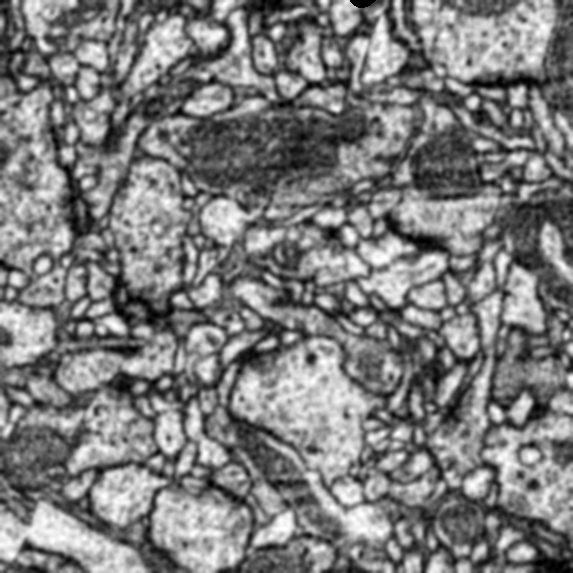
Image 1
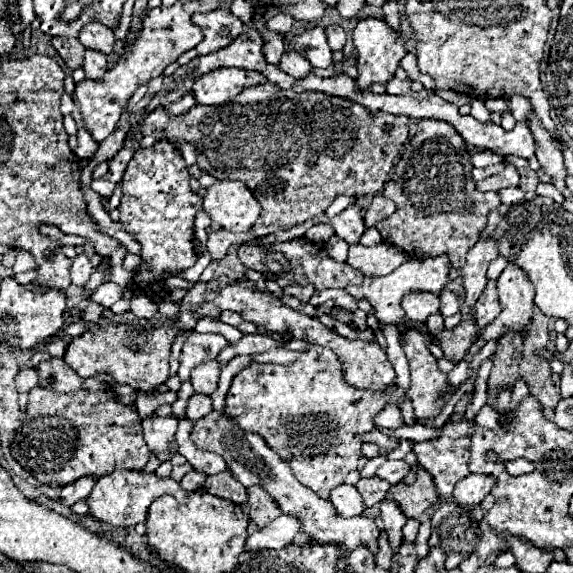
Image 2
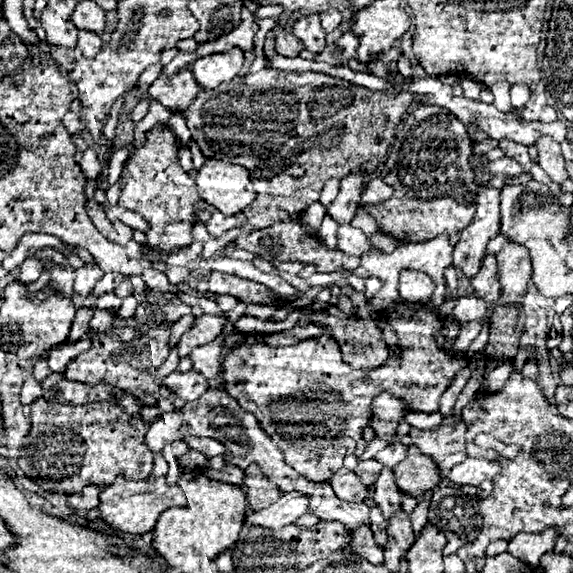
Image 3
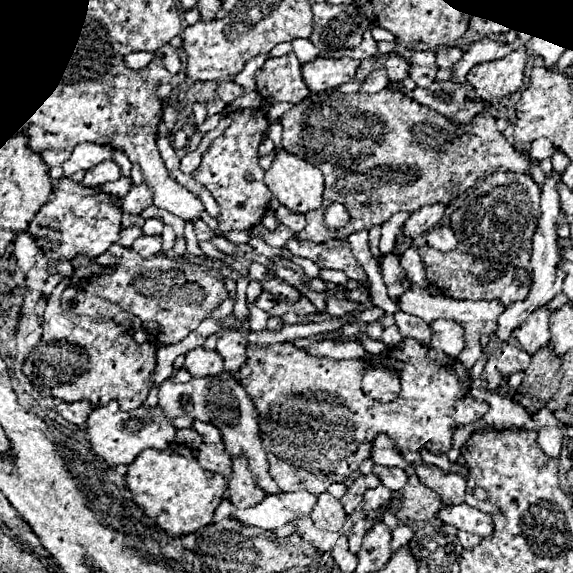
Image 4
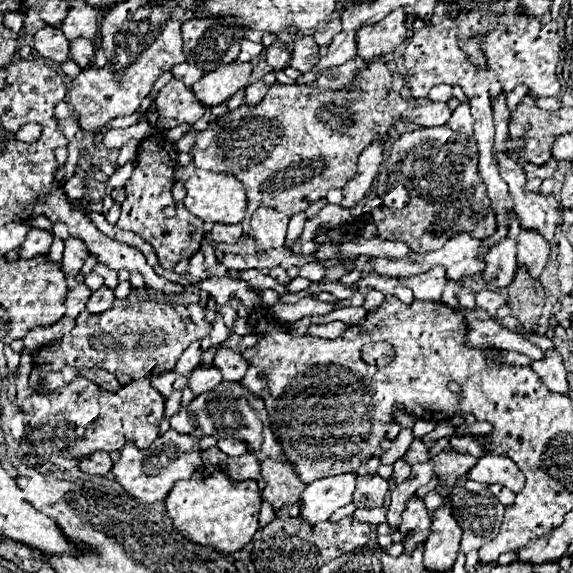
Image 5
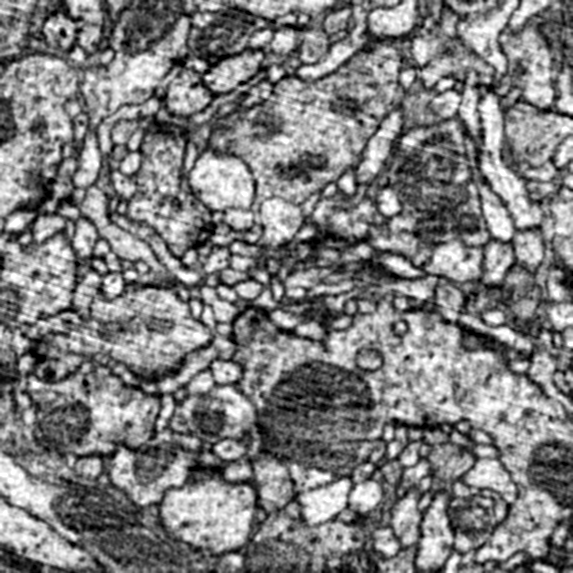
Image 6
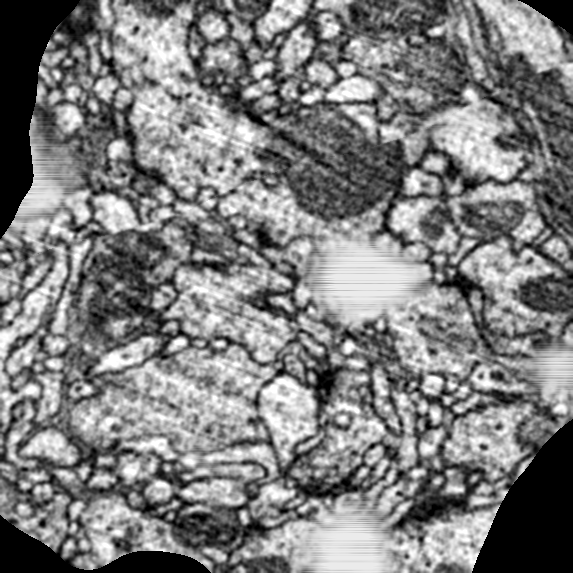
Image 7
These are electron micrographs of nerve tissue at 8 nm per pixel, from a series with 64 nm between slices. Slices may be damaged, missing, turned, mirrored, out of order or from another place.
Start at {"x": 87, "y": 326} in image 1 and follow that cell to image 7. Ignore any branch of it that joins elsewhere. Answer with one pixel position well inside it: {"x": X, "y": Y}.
{"x": 431, "y": 387}

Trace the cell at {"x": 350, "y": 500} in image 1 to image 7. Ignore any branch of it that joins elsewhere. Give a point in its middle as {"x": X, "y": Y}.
{"x": 320, "y": 74}

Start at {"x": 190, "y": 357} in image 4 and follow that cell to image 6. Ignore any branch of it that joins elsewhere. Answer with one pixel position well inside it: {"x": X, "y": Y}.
{"x": 202, "y": 382}

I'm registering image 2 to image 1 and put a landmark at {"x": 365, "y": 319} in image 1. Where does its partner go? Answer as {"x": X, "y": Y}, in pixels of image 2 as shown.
{"x": 357, "y": 331}

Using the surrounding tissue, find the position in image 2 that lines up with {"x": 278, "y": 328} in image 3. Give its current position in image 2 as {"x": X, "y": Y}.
{"x": 282, "y": 342}

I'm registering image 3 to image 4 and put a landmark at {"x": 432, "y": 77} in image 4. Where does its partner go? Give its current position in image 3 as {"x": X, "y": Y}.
{"x": 322, "y": 39}

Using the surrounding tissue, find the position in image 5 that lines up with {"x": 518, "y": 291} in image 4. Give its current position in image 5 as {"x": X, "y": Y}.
{"x": 481, "y": 223}

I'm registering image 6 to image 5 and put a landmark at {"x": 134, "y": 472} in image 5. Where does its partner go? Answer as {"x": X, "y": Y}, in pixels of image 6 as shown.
{"x": 125, "y": 480}

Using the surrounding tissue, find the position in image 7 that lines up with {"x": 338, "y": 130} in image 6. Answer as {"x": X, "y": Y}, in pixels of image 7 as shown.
{"x": 166, "y": 383}

